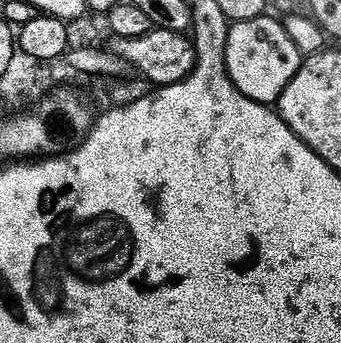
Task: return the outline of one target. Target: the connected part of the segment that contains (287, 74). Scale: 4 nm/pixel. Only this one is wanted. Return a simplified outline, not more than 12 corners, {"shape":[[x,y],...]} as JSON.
{"shape":[[283,21],[228,27],[224,66],[243,97],[279,103],[302,53]]}

